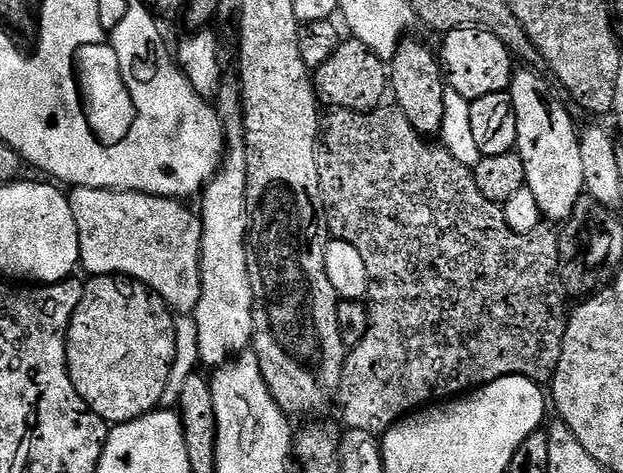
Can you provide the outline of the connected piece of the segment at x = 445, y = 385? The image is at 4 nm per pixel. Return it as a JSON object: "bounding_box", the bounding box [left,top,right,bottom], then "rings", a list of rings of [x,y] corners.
{"bounding_box":[318,106,569,434],"rings":[[[380,106],[374,112],[350,112],[340,108],[328,113],[321,120],[321,151],[318,153],[319,181],[327,217],[326,231],[334,239],[357,246],[357,254],[365,258],[365,270],[369,277],[366,299],[369,301],[371,325],[367,327],[365,338],[361,338],[359,345],[347,353],[337,397],[337,408],[343,411],[346,427],[382,434],[388,432],[404,416],[432,402],[458,397],[506,376],[524,376],[540,386],[550,382],[561,358],[569,315],[569,300],[559,277],[559,232],[543,222],[529,230],[529,234],[517,234],[509,230],[502,207],[489,202],[489,198],[485,198],[485,194],[477,190],[474,171],[455,160],[449,149],[438,148],[435,142],[413,130],[413,126],[409,126],[409,118],[405,118],[405,114],[394,107]]]}

